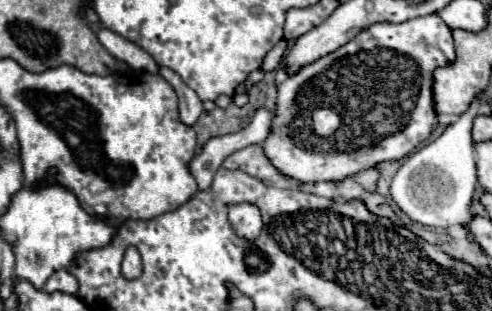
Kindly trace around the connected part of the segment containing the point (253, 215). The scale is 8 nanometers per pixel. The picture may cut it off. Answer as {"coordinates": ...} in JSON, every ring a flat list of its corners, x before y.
{"coordinates":[[252,204,230,206,228,220,230,220,232,228,236,230,236,234,242,236,242,238,246,238,246,240,254,240,260,234,260,230,262,230,260,212]]}

